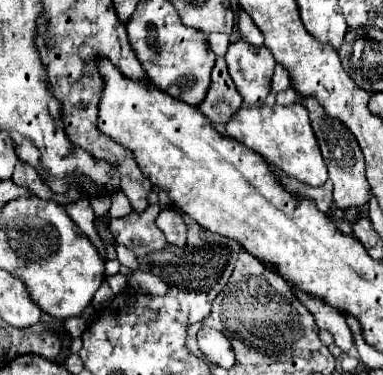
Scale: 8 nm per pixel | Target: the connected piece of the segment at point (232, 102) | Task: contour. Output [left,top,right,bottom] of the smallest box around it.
[199,59,243,125]

